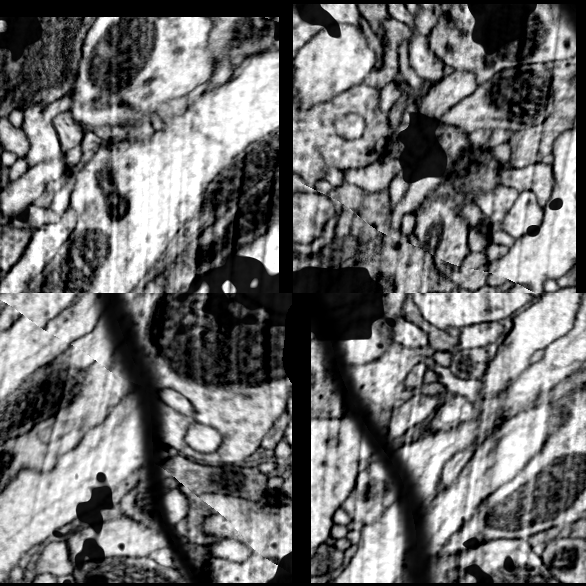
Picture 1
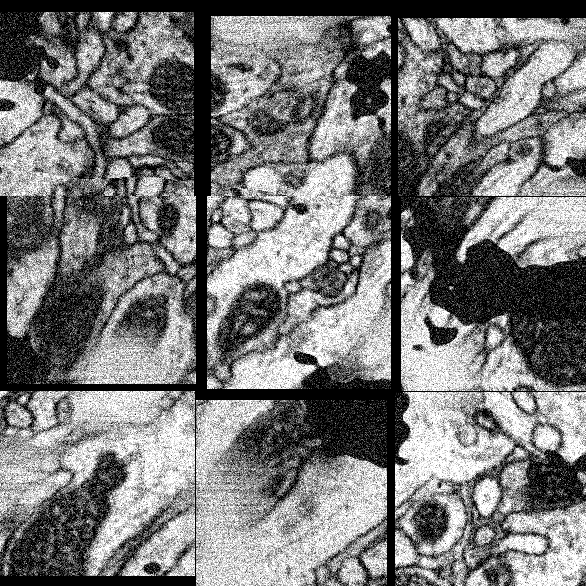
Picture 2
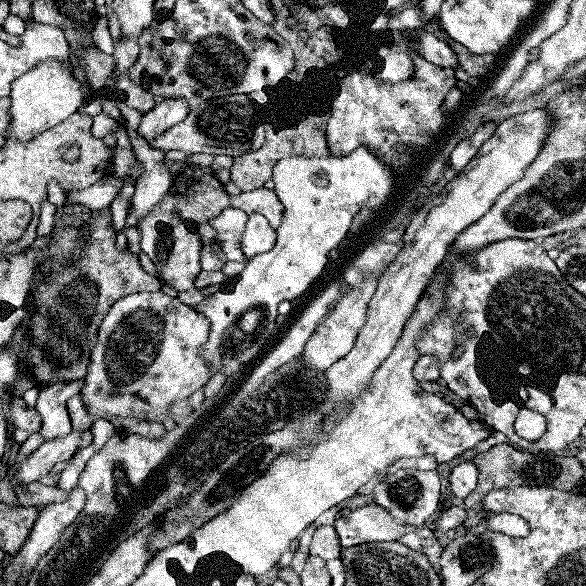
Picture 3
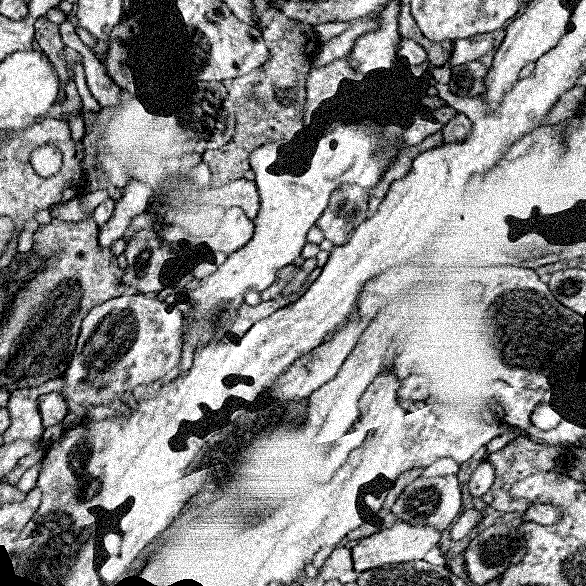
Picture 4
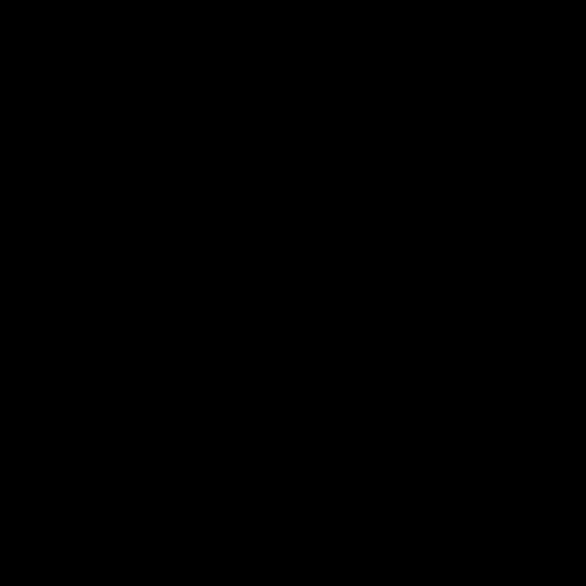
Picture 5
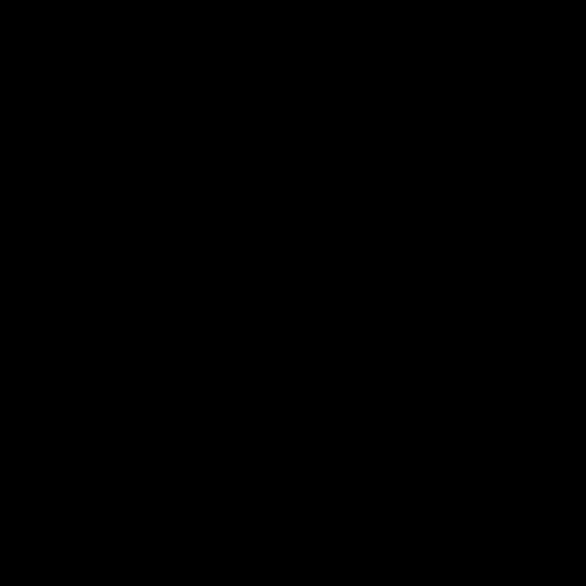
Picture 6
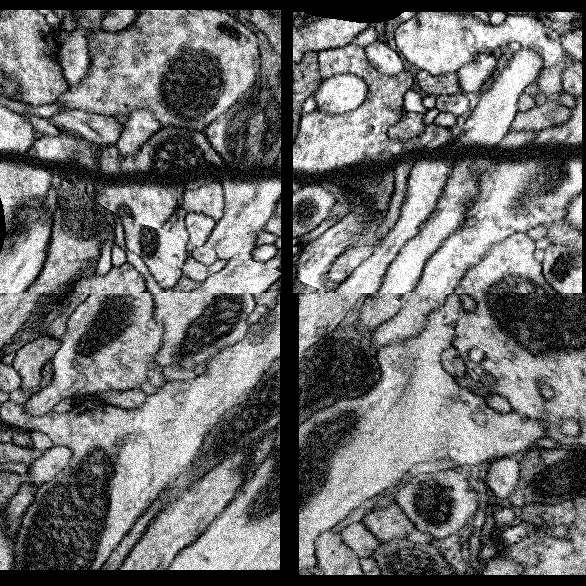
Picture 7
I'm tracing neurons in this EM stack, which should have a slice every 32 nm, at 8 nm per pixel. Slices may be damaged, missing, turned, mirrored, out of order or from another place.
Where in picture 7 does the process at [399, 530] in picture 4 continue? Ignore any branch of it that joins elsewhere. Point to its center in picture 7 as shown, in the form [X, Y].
[391, 524]

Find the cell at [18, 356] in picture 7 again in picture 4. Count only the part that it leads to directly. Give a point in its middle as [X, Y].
[26, 425]

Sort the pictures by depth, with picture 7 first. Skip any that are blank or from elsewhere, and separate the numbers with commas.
7, 2, 3, 1, 4

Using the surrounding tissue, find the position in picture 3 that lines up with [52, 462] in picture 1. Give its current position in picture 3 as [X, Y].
[308, 454]

